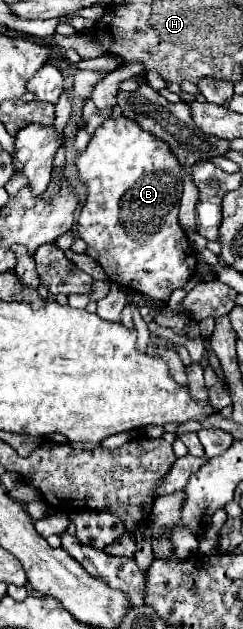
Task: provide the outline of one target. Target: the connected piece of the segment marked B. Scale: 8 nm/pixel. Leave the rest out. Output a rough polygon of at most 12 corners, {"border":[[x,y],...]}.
{"border":[[124,115],[78,155],[76,225],[110,281],[166,303],[196,271],[168,143]]}

